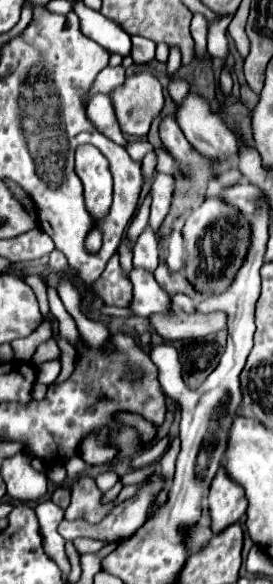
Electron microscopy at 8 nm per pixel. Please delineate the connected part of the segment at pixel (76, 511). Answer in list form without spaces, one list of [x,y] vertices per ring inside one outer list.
[[[82,475],[78,477],[70,491],[72,491],[72,501],[70,501],[70,507],[66,509],[66,519],[74,521],[74,519],[86,519],[88,523],[98,523],[104,519],[104,515],[118,503],[118,501],[124,501],[128,497],[132,497],[136,491],[140,489],[140,485],[130,485],[124,489],[124,495],[118,495],[118,499],[108,505],[106,509],[102,509],[100,505],[100,491],[94,483],[94,479],[90,479],[88,475]]]

